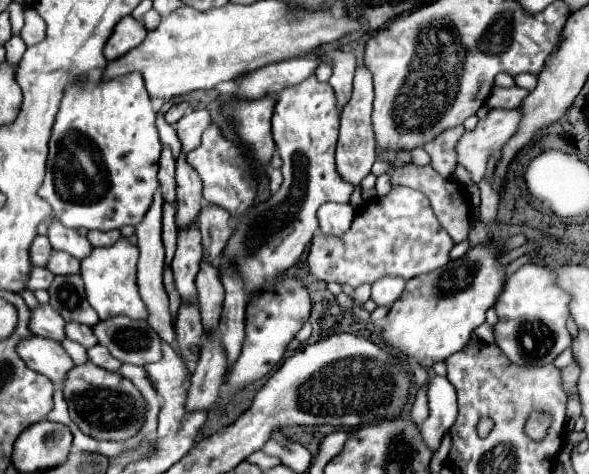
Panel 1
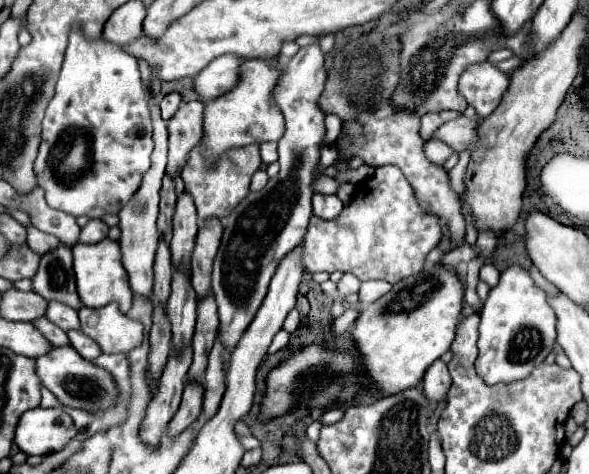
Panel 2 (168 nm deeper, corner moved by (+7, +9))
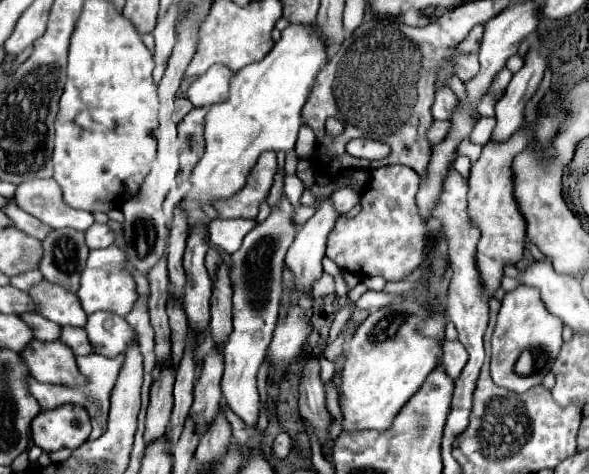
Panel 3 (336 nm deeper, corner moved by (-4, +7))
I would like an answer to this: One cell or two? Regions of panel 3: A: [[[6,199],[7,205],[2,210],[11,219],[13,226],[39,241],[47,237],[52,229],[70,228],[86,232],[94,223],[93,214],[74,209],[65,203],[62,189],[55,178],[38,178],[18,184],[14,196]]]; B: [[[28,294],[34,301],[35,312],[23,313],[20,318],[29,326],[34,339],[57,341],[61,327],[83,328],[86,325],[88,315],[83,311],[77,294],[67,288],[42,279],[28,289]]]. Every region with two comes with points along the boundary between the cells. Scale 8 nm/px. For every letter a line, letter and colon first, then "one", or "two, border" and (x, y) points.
A: two, border (14, 195), (15, 203), (20, 208), (52, 228)
B: two, border (34, 312), (38, 312), (52, 320), (60, 327)

